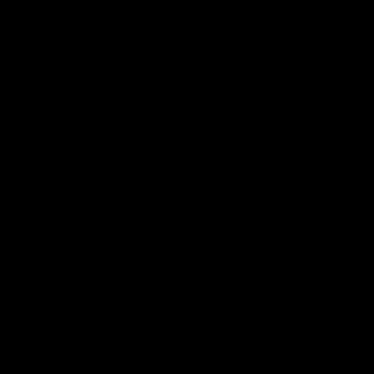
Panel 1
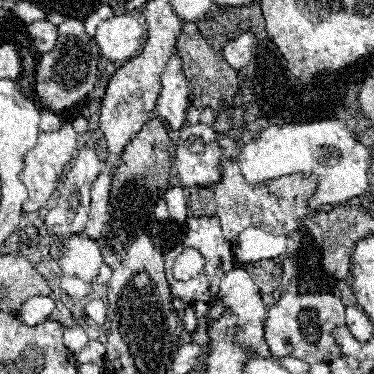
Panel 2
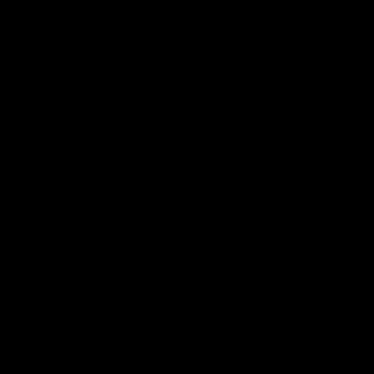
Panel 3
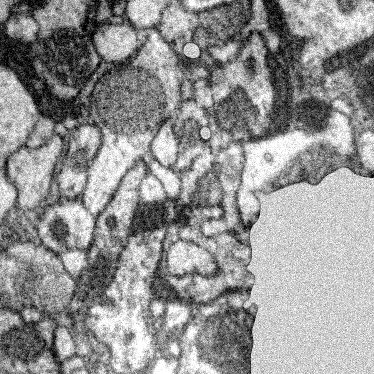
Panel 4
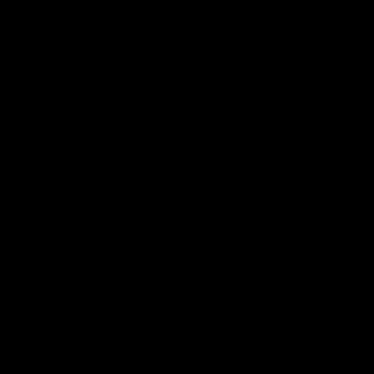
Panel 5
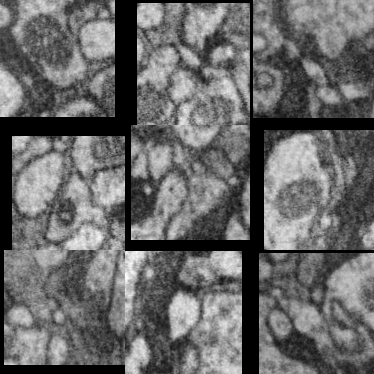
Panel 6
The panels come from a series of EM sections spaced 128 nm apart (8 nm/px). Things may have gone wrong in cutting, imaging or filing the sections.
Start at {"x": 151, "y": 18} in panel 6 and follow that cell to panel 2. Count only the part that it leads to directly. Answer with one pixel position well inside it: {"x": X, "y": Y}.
{"x": 190, "y": 0}

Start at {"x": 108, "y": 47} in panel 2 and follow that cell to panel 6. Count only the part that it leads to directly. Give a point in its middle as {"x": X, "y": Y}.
{"x": 99, "y": 40}

